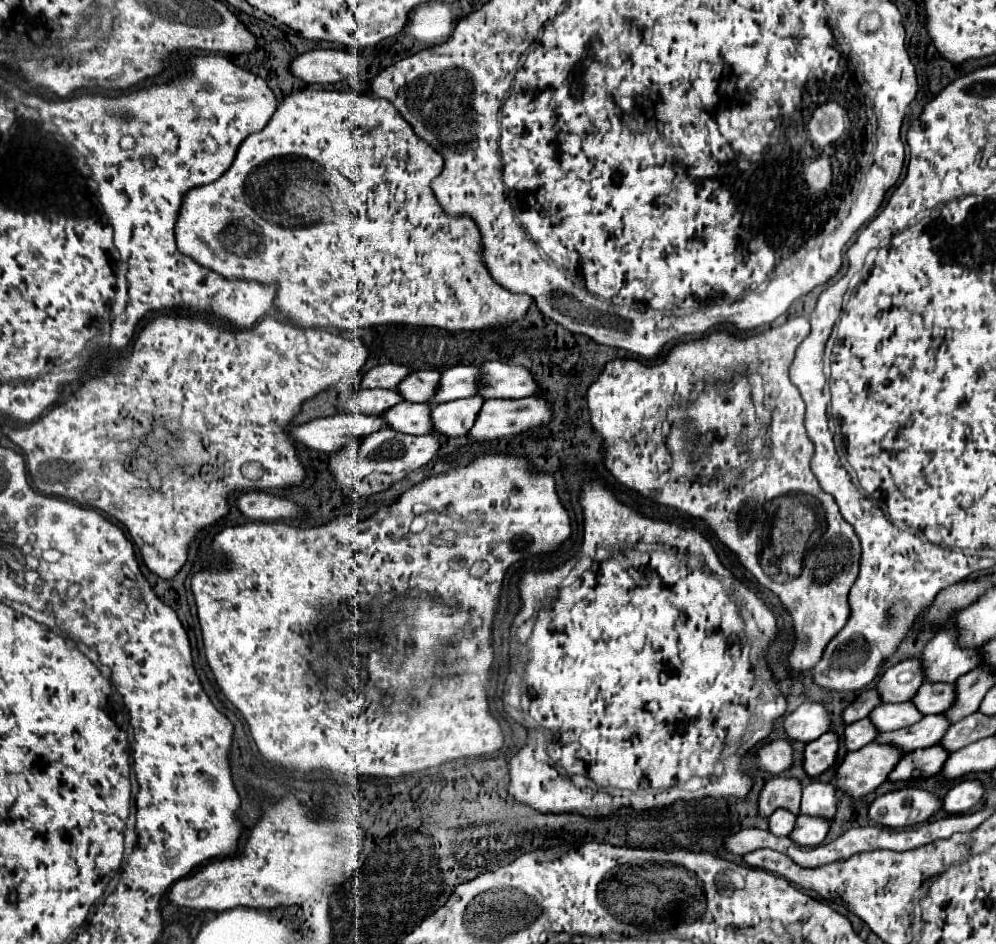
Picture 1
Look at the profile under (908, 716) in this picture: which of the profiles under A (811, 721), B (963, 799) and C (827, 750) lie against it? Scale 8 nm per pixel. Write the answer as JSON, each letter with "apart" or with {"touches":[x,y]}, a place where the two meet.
{"A":"apart","B":"apart","C":"apart"}

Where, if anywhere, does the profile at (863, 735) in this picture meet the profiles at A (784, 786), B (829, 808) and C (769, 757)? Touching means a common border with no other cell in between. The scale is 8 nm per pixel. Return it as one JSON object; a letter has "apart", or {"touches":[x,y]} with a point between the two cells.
{"A":"apart","B":"apart","C":"apart"}

